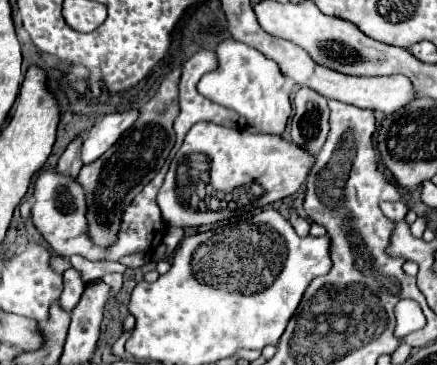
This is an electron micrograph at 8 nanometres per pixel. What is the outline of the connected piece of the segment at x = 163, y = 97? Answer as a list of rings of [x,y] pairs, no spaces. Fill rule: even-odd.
[[[181,66],[173,68],[163,82],[159,84],[155,96],[141,108],[141,116],[131,126],[123,138],[119,138],[103,156],[99,156],[95,162],[87,164],[79,172],[79,182],[85,188],[87,194],[87,220],[89,220],[89,234],[95,244],[107,246],[115,240],[115,234],[119,232],[119,218],[127,204],[143,190],[145,182],[151,182],[155,174],[165,164],[173,144],[175,144],[175,132],[173,132],[173,120],[179,114],[179,102],[177,102],[177,84],[181,76]]]

